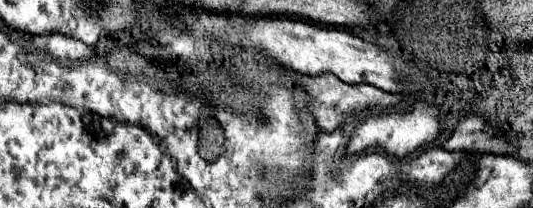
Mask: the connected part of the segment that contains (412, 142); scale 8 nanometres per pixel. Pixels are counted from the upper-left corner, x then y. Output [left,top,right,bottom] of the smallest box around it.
[346,103,442,159]

